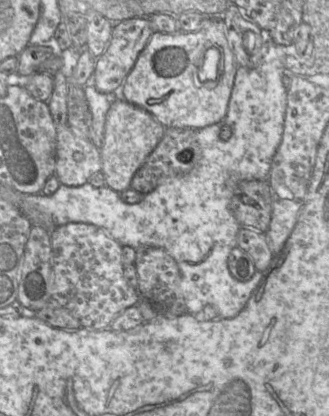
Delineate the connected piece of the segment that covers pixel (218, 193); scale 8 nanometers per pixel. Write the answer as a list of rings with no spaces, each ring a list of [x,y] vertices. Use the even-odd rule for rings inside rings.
[[[263,31],[262,59],[260,60],[260,64],[254,68],[238,66],[230,100],[228,103],[228,110],[223,122],[219,122],[200,129],[196,129],[196,140],[201,149],[201,155],[200,155],[200,159],[198,160],[194,168],[186,174],[178,175],[178,176],[174,176],[166,179],[163,183],[158,185],[154,190],[145,194],[142,200],[139,201],[138,203],[134,203],[134,204],[126,203],[121,199],[120,193],[116,192],[115,190],[108,187],[107,185],[97,188],[92,186],[88,182],[81,186],[66,186],[66,185],[60,184],[56,192],[54,192],[50,196],[45,196],[41,193],[26,194],[26,193],[19,192],[17,193],[17,203],[19,200],[22,202],[22,204],[29,204],[40,213],[48,215],[54,222],[55,226],[62,226],[68,223],[92,224],[101,228],[106,233],[108,233],[114,240],[119,242],[121,246],[132,246],[135,249],[140,246],[156,246],[166,250],[175,258],[180,269],[181,290],[186,304],[186,314],[193,315],[193,318],[195,318],[196,320],[207,321],[205,319],[198,318],[198,314],[192,314],[192,313],[197,313],[206,305],[211,305],[214,308],[216,308],[218,319],[233,319],[246,308],[252,293],[254,292],[259,282],[262,280],[263,272],[259,272],[256,270],[256,272],[251,277],[251,279],[249,279],[246,282],[241,282],[236,280],[231,275],[228,269],[228,256],[230,254],[230,251],[237,246],[236,244],[237,233],[239,228],[243,227],[237,222],[234,215],[232,214],[232,211],[230,209],[230,202],[236,187],[241,182],[246,180],[268,180],[268,176],[271,170],[272,159],[278,149],[278,146],[280,145],[280,142],[282,140],[283,130],[284,130],[284,118],[285,118],[285,113],[287,108],[287,89],[283,85],[282,76],[285,71],[284,60],[287,54],[296,54],[294,43],[288,46],[278,45],[273,42],[273,40],[271,39],[268,33]],[[223,124],[228,125],[232,131],[232,135],[230,139],[227,141],[223,141],[219,136],[220,128],[223,126]]]

